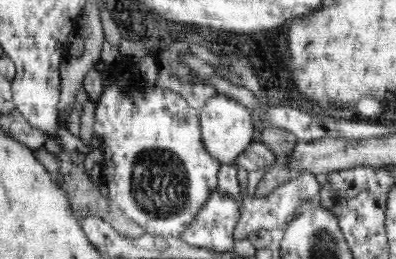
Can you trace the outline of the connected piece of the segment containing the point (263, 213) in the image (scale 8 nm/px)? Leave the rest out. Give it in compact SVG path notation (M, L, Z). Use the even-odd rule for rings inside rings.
M234 163L237 170L237 178L242 196L241 215L234 229L234 241L246 241L248 235L259 229L280 229L284 223L289 223L290 218L297 214L309 200L312 200L314 193L318 193L318 180L316 175L310 172L304 172L301 175L295 175L289 182L274 189L273 192L261 198L250 198L247 195L248 171Z

